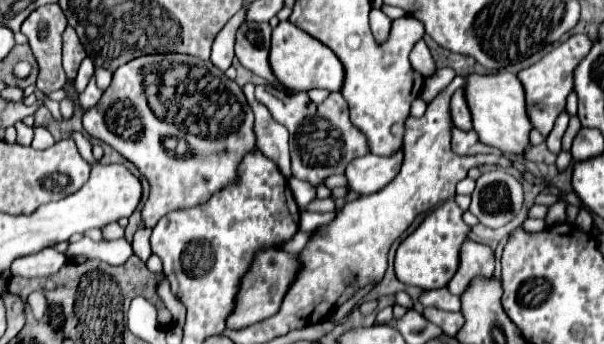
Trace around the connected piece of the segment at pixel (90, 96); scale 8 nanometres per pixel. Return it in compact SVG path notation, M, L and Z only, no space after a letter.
M89 80L87 88L85 88L85 90L79 94L81 108L83 108L83 110L87 110L87 108L95 106L95 104L99 102L99 98L101 98L101 90L95 86L95 80Z

